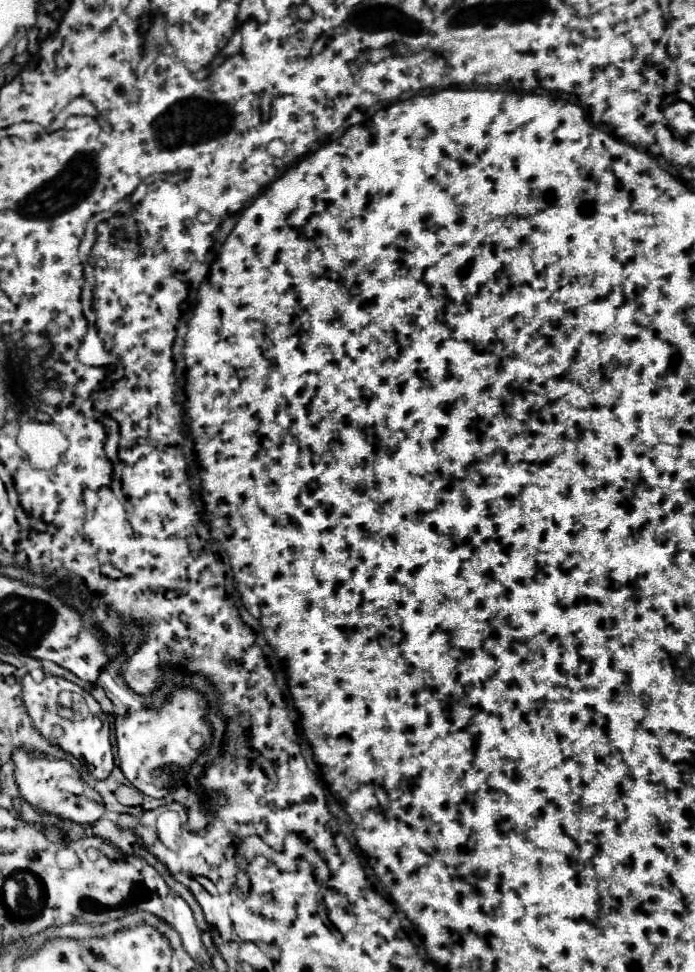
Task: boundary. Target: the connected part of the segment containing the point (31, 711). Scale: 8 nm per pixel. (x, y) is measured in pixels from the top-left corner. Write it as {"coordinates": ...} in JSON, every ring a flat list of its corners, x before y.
{"coordinates":[[27,674,23,678,23,702,27,708,27,714,33,720,33,726,51,742,57,744,59,748,63,748,65,752,71,752,75,758,82,759,91,775,103,775,104,780,111,774,111,770,115,768,115,760,113,760,113,746,111,746,111,738,107,734,107,728,103,726,103,712,91,712,87,720,67,720,59,714,59,704,57,698,61,694,61,690,65,688,49,688,49,676,45,676,43,682,35,682,31,678,31,674]]}

